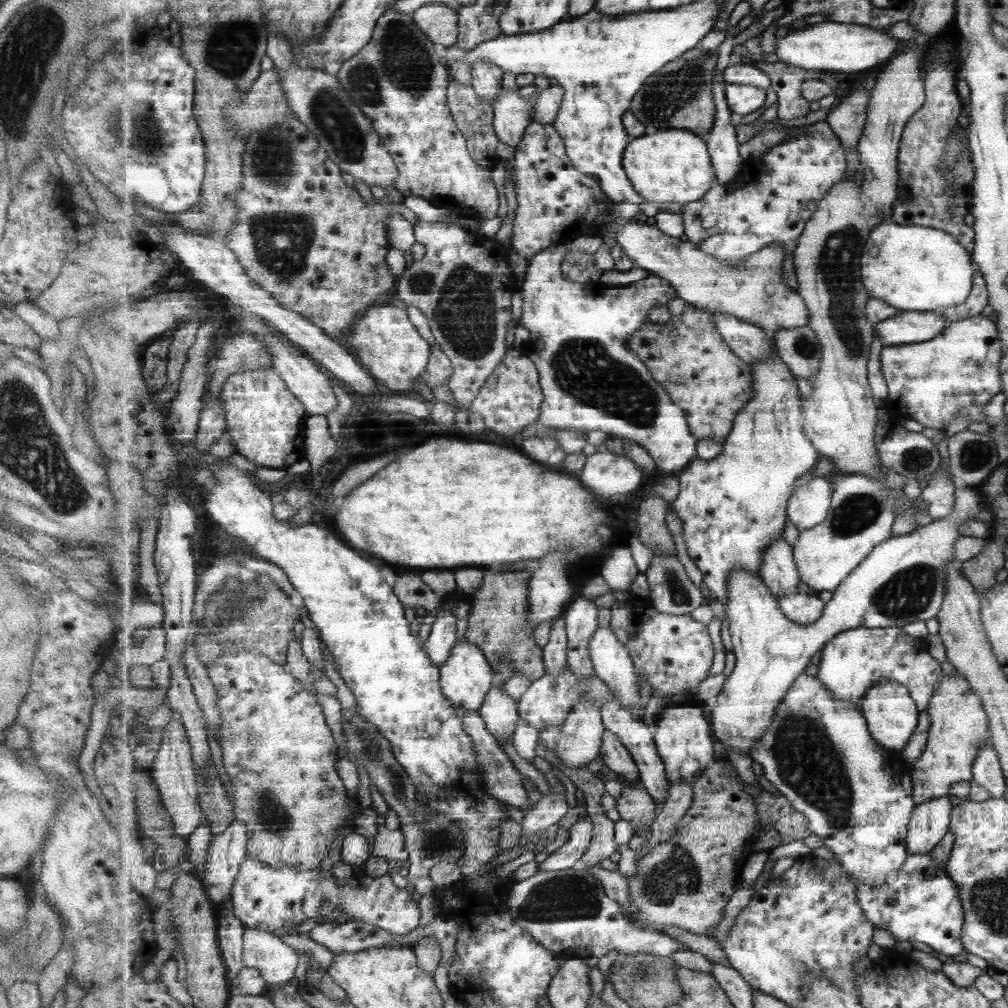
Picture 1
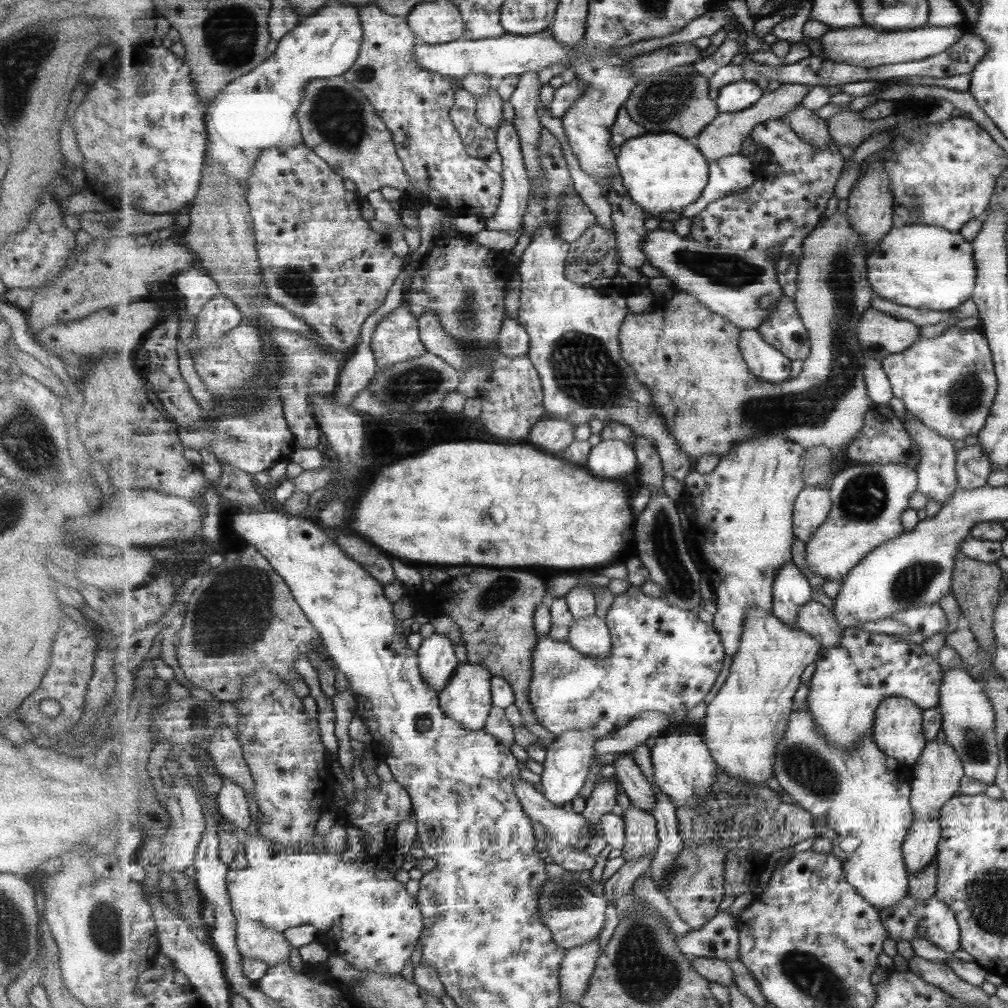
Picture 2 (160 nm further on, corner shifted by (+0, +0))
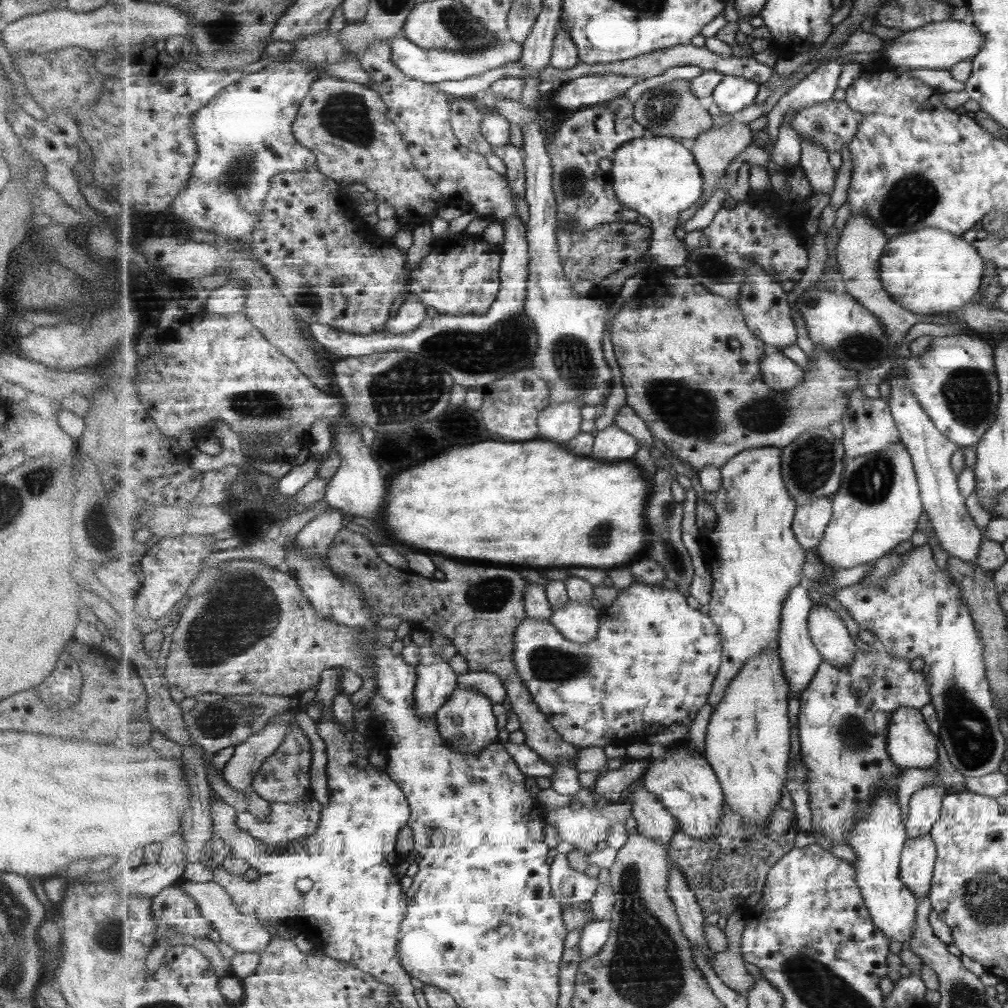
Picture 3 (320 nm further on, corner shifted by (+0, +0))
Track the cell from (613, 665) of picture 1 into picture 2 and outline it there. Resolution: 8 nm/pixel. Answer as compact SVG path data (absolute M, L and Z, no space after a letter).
M595 614L573 621L568 642L589 657L608 657L612 651L612 632L606 619Z

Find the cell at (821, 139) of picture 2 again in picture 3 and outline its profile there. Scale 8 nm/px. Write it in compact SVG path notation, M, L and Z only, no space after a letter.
M803 138L802 159L799 164L811 180L812 187L816 192L832 194L836 188L838 169L831 166L829 156L823 144L812 142L810 138Z

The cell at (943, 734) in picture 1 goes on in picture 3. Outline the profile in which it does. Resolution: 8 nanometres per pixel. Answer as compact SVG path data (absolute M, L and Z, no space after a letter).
M934 778L925 788L912 796L906 822L908 839L925 836L932 830L933 823L939 818L945 794L948 792L944 784L938 778Z

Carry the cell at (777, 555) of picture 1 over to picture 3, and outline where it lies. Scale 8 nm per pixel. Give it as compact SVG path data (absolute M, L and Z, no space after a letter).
M804 583L789 593L782 612L779 653L781 660L784 661L784 676L788 679L790 696L799 696L799 700L809 688L824 661L810 633L809 619L814 607L813 598L809 595L807 584Z

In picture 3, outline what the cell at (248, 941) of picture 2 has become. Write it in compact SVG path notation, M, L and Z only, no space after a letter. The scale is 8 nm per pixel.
M182 879L175 885L183 888L185 892L198 899L201 912L212 918L212 926L218 931L222 942L233 948L236 953L261 954L265 952L265 948L269 948L269 944L273 940L272 933L274 930L255 916L242 913L233 902L232 896L227 892L227 889L223 888L221 884L214 881L198 883Z

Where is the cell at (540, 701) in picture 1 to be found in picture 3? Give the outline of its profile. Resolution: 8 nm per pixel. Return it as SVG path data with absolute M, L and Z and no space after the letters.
M633 582L628 587L621 590L619 594L619 610L613 606L600 611L600 631L595 640L587 644L574 643L567 640L563 633L552 623L550 619L537 620L531 617L525 617L519 628L516 630L515 640L515 661L519 668L520 677L527 684L529 692L532 692L533 698L539 705L541 712L544 712L549 722L560 732L566 741L573 743L578 748L589 748L589 746L608 746L620 745L623 747L631 744L643 742L641 736L637 736L644 730L650 730L650 726L663 724L664 727L671 724L683 724L691 728L695 718L699 716L701 708L708 702L709 695L712 694L713 683L716 682L722 659L724 656L724 644L722 643L722 634L717 623L708 614L695 610L689 606L687 596L677 589L669 589L660 585L648 585L645 583Z

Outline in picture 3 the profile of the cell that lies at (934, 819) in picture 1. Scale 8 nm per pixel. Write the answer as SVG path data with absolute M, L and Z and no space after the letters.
M926 834L909 838L902 851L900 877L918 900L928 896L932 886L932 870L936 862L936 845Z

